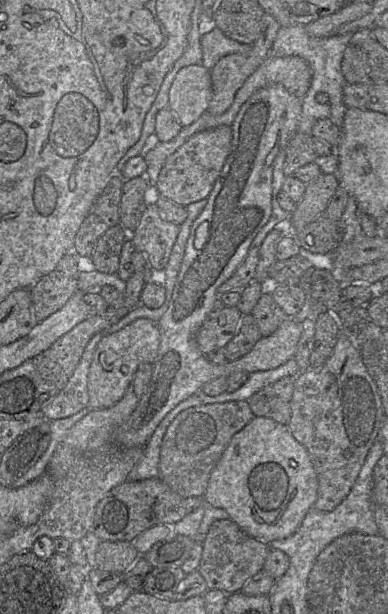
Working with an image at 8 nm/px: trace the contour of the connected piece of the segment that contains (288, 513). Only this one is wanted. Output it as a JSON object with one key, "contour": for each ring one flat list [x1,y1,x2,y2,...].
{"contour":[[254,416,224,450,210,474,203,499,225,510,246,534,269,545,296,532,317,493,318,479,311,458,288,426]]}

